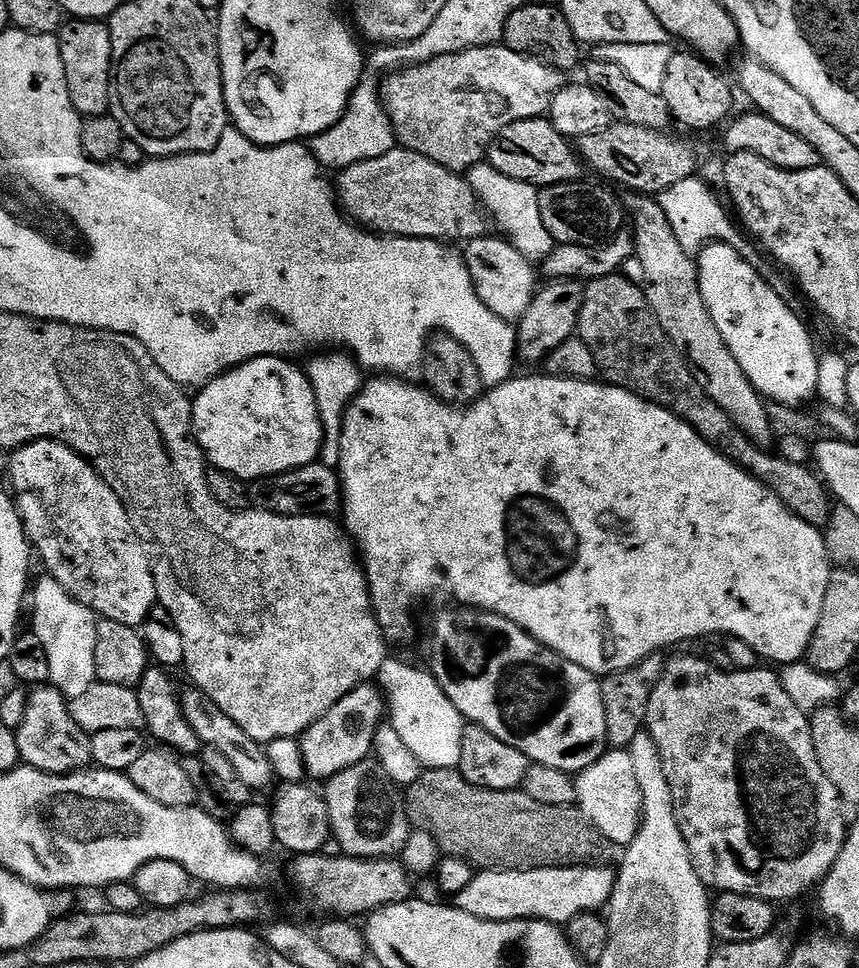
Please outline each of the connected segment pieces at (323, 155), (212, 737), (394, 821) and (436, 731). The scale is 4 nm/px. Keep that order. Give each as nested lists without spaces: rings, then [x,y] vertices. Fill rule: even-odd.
[[[371,74],[365,75],[348,103],[348,111],[330,130],[313,136],[310,147],[314,158],[325,170],[339,170],[354,166],[354,162],[366,162],[370,158],[378,158],[382,150],[397,147],[396,127],[388,117],[382,103],[382,88]]]
[[[192,686],[189,689],[189,692],[181,691],[179,693],[180,705],[186,722],[190,722],[194,734],[198,734],[201,745],[204,748],[220,751],[230,761],[230,766],[234,766],[238,778],[242,778],[242,782],[246,782],[246,786],[250,786],[253,793],[260,794],[263,788],[270,787],[269,789],[271,789],[274,784],[274,775],[265,745],[250,738],[250,734],[246,734],[246,730],[242,730],[242,726],[238,726],[238,722],[234,722],[234,718],[230,718],[220,711],[199,688]]]
[[[366,759],[361,764],[334,774],[323,785],[322,795],[330,810],[331,839],[340,843],[343,855],[363,860],[387,860],[399,857],[410,831],[404,796],[379,764]]]
[[[386,658],[380,667],[378,687],[386,697],[386,716],[392,728],[398,730],[402,742],[410,749],[410,754],[418,758],[425,769],[459,769],[462,758],[462,734],[466,721],[460,712],[446,698],[446,694],[432,677],[432,673],[423,667],[403,664],[400,660]]]

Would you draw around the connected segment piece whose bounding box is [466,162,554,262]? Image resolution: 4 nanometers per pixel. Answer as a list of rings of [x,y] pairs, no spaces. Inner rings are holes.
[[[487,162],[477,164],[467,173],[466,179],[476,191],[476,196],[485,213],[494,221],[495,227],[497,224],[501,228],[499,231],[526,259],[542,262],[552,253],[554,241],[550,230],[546,230],[546,222],[542,222],[540,194],[533,185],[506,178],[506,174],[498,174],[498,170],[494,170]]]

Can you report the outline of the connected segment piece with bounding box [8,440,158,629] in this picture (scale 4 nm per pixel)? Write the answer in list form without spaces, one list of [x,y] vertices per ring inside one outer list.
[[[35,440],[32,444],[23,444],[11,456],[8,476],[12,479],[14,503],[24,522],[24,535],[35,555],[37,552],[44,563],[43,571],[53,576],[79,603],[92,609],[97,617],[139,629],[157,607],[156,583],[148,550],[126,514],[123,500],[114,494],[88,461],[59,440]]]

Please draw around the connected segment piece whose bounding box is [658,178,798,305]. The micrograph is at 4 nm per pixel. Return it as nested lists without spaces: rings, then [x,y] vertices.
[[[693,178],[678,182],[676,185],[670,186],[670,190],[659,193],[658,199],[662,210],[666,210],[666,218],[670,218],[670,226],[674,226],[674,238],[678,238],[682,250],[696,254],[707,244],[729,244],[760,275],[762,282],[766,282],[766,286],[770,286],[770,290],[774,290],[774,294],[778,294],[778,298],[782,298],[782,302],[795,305],[798,294],[789,277],[784,275],[755,243],[746,239],[745,233],[741,231],[737,221],[730,215],[725,201],[723,199],[720,201],[712,192],[715,192],[713,185],[707,184],[702,178]]]

